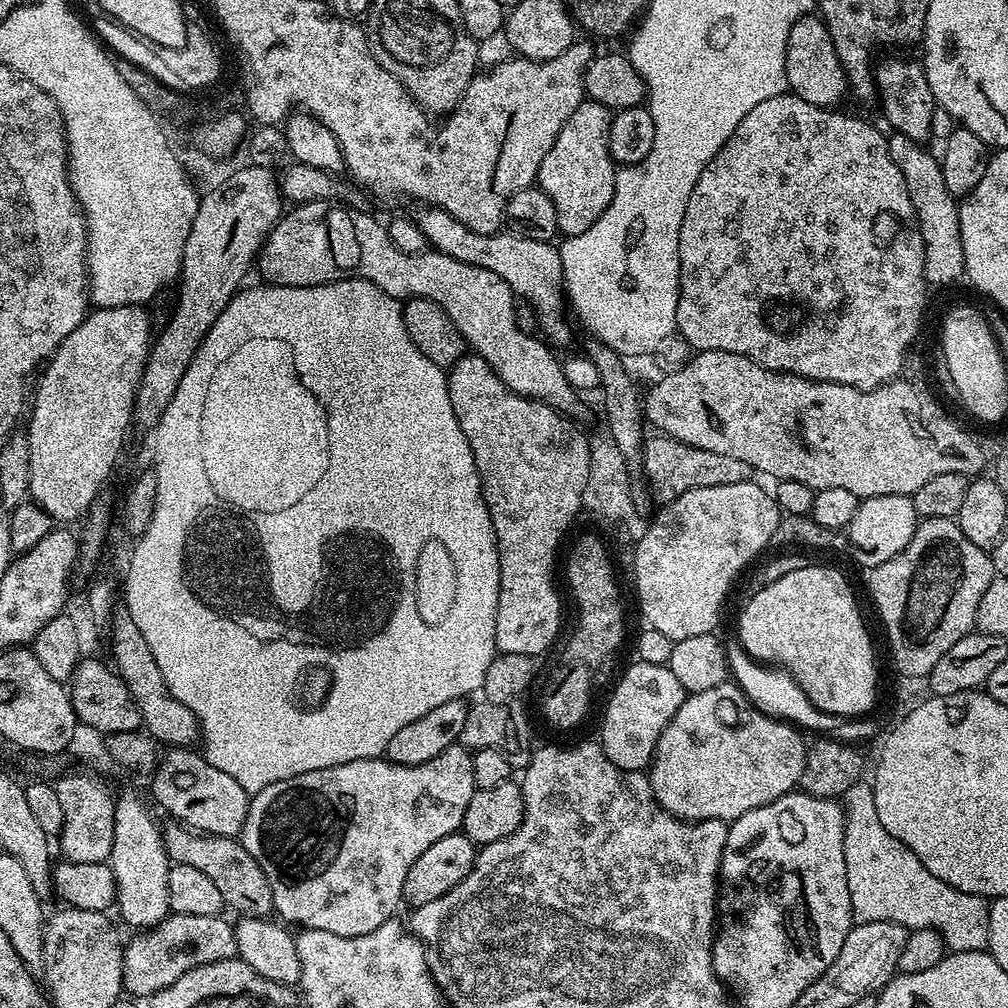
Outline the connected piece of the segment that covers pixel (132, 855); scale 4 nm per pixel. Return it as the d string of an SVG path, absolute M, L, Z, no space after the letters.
M136 792L115 797L114 846L110 863L116 879L116 903L120 916L132 930L147 930L161 924L170 914L168 906L168 869L170 861L164 849L164 833L148 809L149 801Z

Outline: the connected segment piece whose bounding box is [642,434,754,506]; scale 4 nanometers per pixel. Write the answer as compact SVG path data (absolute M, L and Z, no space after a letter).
M652 434L645 439L643 468L644 476L648 479L647 491L660 506L666 506L690 490L702 490L706 486L734 486L734 482L746 482L754 476L753 468L738 458L729 458L727 454L718 454L714 450L702 450L663 434Z

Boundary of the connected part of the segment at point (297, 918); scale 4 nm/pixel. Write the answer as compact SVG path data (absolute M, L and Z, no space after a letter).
M459 742L442 750L442 754L438 754L438 758L430 758L430 762L418 766L402 766L390 762L386 758L355 760L346 762L342 766L330 766L326 770L310 770L306 774L298 774L294 778L279 780L266 786L266 790L255 793L248 801L246 822L238 839L241 844L246 846L246 850L250 850L250 854L256 859L258 866L262 866L262 870L270 882L275 915L281 921L287 922L289 925L300 924L296 926L301 929L313 928L314 930L326 930L330 934L361 936L370 934L370 930L378 930L378 926L382 926L382 922L393 919L397 915L396 907L401 907L406 886L406 873L410 870L410 866L414 866L414 862L418 862L418 857L427 848L434 846L434 842L438 842L438 838L446 838L446 834L461 831L466 806L470 806L470 798L476 793L476 790L472 752Z

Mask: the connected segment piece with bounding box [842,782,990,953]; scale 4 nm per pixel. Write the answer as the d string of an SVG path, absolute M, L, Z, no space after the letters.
M861 782L850 786L850 790L846 790L842 797L842 807L844 809L844 857L846 858L846 886L850 886L850 906L852 907L852 919L856 924L865 924L866 922L898 922L902 927L909 930L913 928L932 928L938 935L944 939L947 951L954 952L983 952L988 947L988 939L990 938L990 910L988 909L989 901L978 894L966 894L962 890L958 890L954 886L950 886L946 882L942 882L942 878L934 878L934 874L930 874L930 870L926 870L926 866L922 866L922 862L918 862L918 854L914 854L914 850L910 850L906 846L902 846L902 842L898 842L898 838L894 838L894 834L886 831L886 826L882 826L882 822L878 822L878 810L874 807L874 794L872 793L872 785L868 782Z

